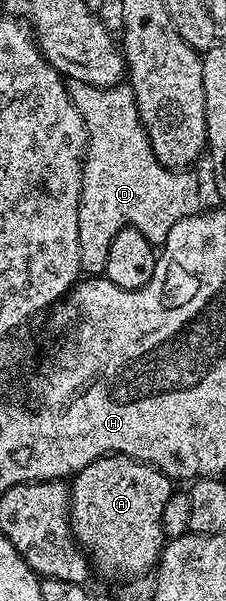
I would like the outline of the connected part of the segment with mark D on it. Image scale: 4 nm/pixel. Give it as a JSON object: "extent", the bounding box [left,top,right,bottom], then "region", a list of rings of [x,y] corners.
{"extent":[68,81,201,274],"region":[[[68,81],[68,96],[78,107],[88,132],[84,174],[78,207],[80,267],[85,274],[103,274],[110,243],[118,231],[131,227],[153,243],[163,243],[178,219],[201,212],[199,179],[188,169],[168,169],[154,155],[140,122],[136,97],[127,84],[99,89],[81,81]]]}

